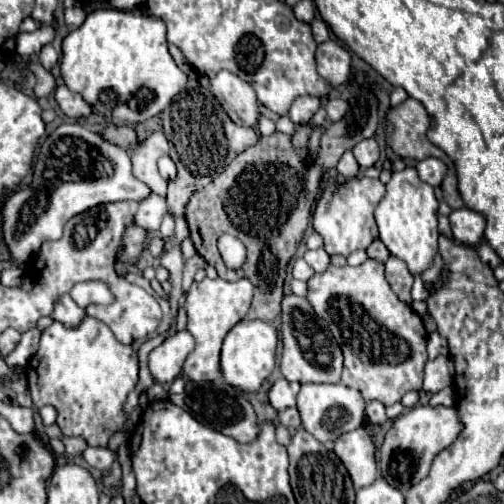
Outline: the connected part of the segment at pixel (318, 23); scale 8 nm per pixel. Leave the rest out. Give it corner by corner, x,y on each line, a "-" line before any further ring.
315,19
311,23
311,29
313,29
313,37
315,37
317,43
325,43
329,39
329,27
323,19

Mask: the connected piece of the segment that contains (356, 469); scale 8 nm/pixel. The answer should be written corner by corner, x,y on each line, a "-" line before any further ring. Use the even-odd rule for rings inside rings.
363,427
339,437
335,441
335,453
343,461
347,473
351,475
355,489
371,485
371,481
377,479
375,445

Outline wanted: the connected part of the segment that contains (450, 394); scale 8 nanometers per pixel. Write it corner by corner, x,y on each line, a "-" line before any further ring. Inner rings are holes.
445,387
439,393
431,395
429,405
447,405
447,407
453,407
455,405
455,391
453,391
453,387

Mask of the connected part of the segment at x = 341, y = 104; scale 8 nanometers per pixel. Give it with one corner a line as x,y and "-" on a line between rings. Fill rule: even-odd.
329,99
325,105
325,111
331,121
339,121
347,113
347,103
343,99

